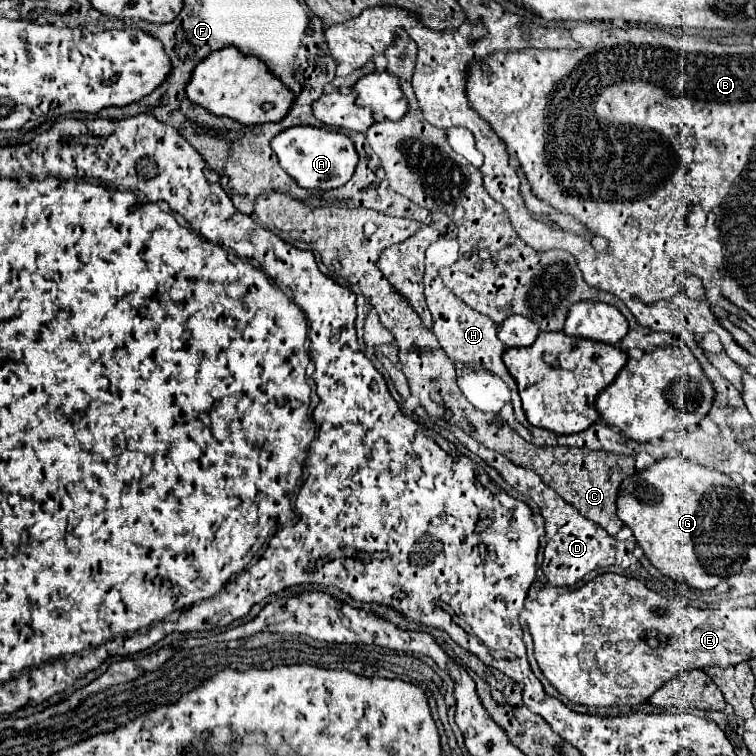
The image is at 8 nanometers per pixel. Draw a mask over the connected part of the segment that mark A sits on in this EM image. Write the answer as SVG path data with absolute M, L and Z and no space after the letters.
M309 125L289 127L271 141L271 147L281 167L299 183L299 187L305 189L329 191L345 185L353 177L359 161L353 141L339 131L329 131L325 127L309 127Z

